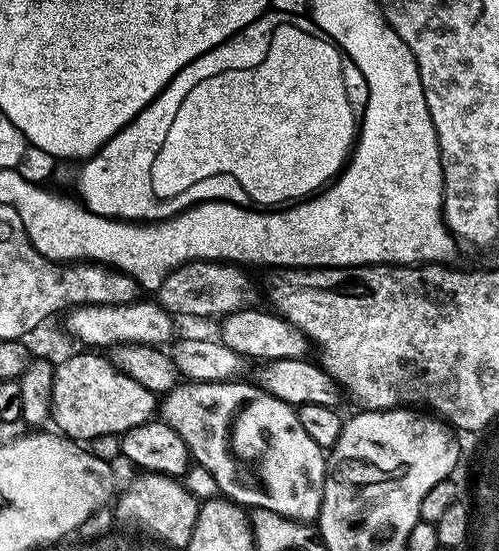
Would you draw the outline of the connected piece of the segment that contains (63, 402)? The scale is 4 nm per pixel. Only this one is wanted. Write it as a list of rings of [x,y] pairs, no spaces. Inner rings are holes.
[[[81,351],[68,359],[66,363],[60,363],[54,367],[54,382],[52,383],[52,403],[50,404],[50,416],[57,432],[63,437],[69,437],[71,441],[89,443],[96,436],[121,435],[132,427],[140,427],[140,423],[151,420],[156,413],[156,394],[140,387],[136,379],[128,379],[124,371],[120,371],[112,364],[109,356],[98,351]]]

